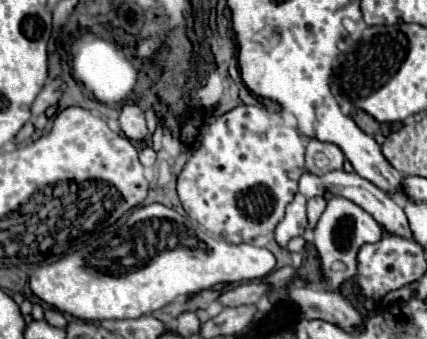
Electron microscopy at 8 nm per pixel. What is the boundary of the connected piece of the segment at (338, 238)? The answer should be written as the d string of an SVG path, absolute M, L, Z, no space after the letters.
M333 196L333 198L327 200L327 208L321 214L313 234L315 234L313 244L319 252L321 268L323 268L323 274L325 274L323 284L325 284L327 290L339 290L341 282L355 276L357 250L365 242L377 242L383 236L383 228L375 222L375 218L369 212L359 208L355 202L351 202L347 198L341 198L341 196Z

